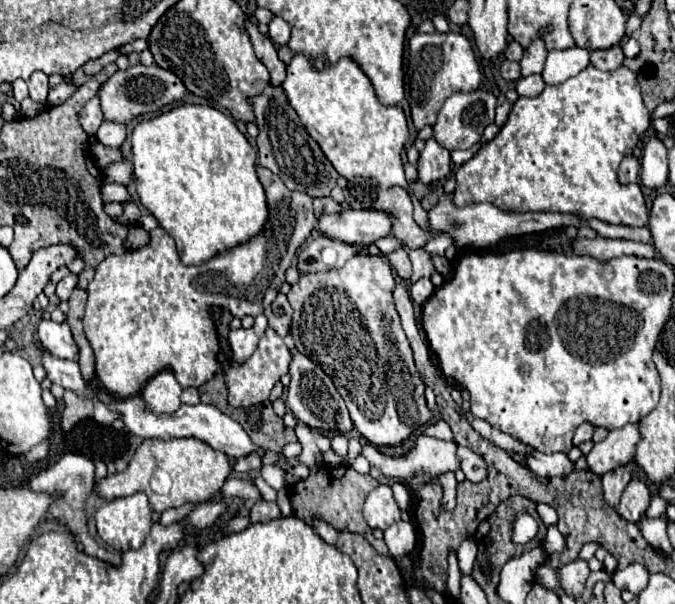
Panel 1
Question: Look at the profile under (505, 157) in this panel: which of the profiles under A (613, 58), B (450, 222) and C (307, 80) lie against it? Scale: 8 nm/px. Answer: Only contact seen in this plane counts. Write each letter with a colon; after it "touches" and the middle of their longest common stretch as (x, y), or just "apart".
A: touches (603, 69)
B: touches (544, 211)
C: apart

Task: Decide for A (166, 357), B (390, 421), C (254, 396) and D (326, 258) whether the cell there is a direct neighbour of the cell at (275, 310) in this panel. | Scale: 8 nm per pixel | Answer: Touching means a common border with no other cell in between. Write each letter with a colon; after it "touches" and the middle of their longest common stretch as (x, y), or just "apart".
A: touches (271, 303)
B: touches (291, 312)
C: touches (276, 331)
D: apart

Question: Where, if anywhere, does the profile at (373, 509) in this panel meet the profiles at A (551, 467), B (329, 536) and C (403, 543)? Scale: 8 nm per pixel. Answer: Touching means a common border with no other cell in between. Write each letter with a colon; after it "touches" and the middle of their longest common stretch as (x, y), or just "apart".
A: apart
B: apart
C: touches (392, 523)

